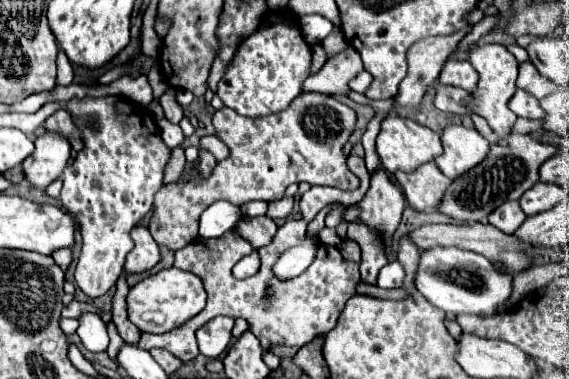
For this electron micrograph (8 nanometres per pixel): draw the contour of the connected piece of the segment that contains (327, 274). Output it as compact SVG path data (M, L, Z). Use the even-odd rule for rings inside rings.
M350 156L348 158L348 168L360 178L360 188L356 188L354 192L344 192L338 188L330 188L330 186L312 186L302 198L300 198L300 210L304 214L302 220L286 220L286 224L282 228L278 228L274 240L260 248L260 270L246 280L236 280L232 276L232 268L234 264L244 258L246 254L252 252L252 246L242 240L240 236L234 234L234 230L228 230L224 236L220 238L198 238L196 242L184 246L182 250L176 252L176 262L174 266L186 272L196 274L206 288L208 294L208 302L206 308L190 318L186 324L166 332L166 334L142 334L138 346L144 350L150 348L164 348L168 352L172 352L176 358L180 358L182 362L188 362L196 358L199 354L198 343L196 339L196 330L202 328L208 320L216 318L216 316L232 316L232 318L244 318L250 324L250 332L260 338L262 348L268 350L270 344L286 344L286 346L306 346L308 342L312 342L316 336L320 334L328 334L334 326L336 320L346 304L346 300L350 296L356 294L356 286L360 282L360 272L358 272L358 264L356 262L348 262L342 258L342 254L338 252L338 248L334 246L320 246L316 260L312 262L312 266L298 278L288 280L288 282L280 282L274 274L272 274L272 266L278 260L278 256L290 248L296 246L304 240L306 236L306 226L308 222L328 204L332 202L360 202L364 198L364 194L370 188L370 174L364 166L364 158L360 156Z

